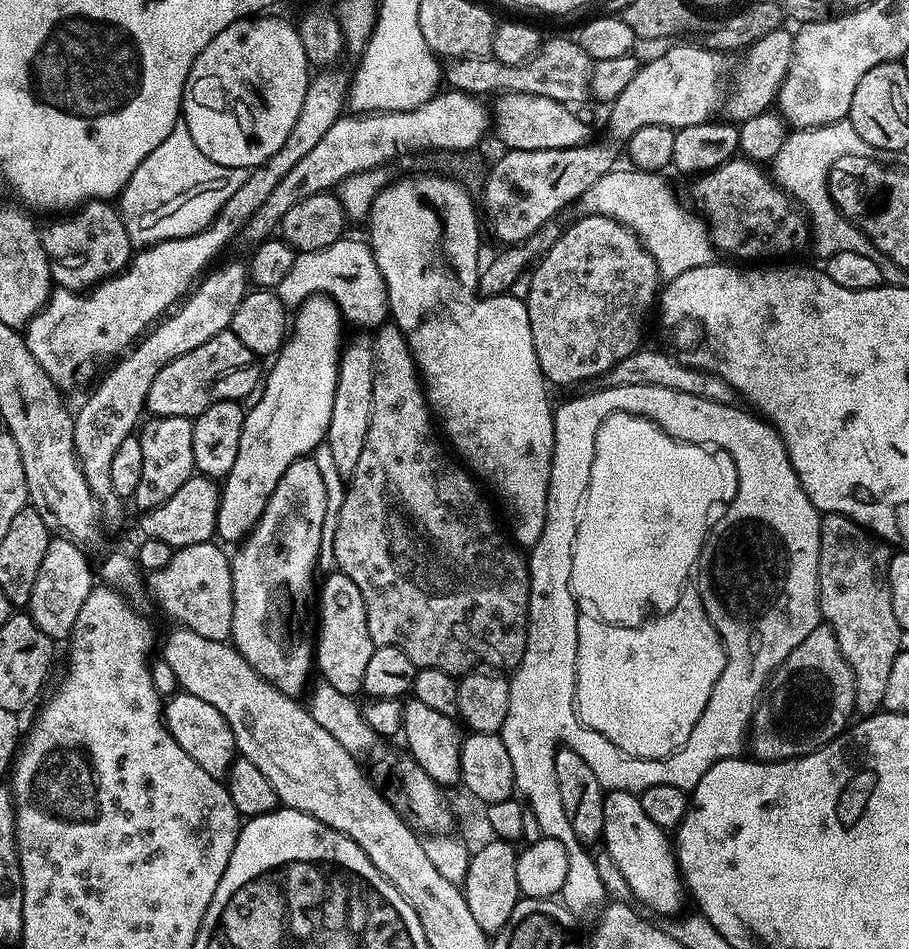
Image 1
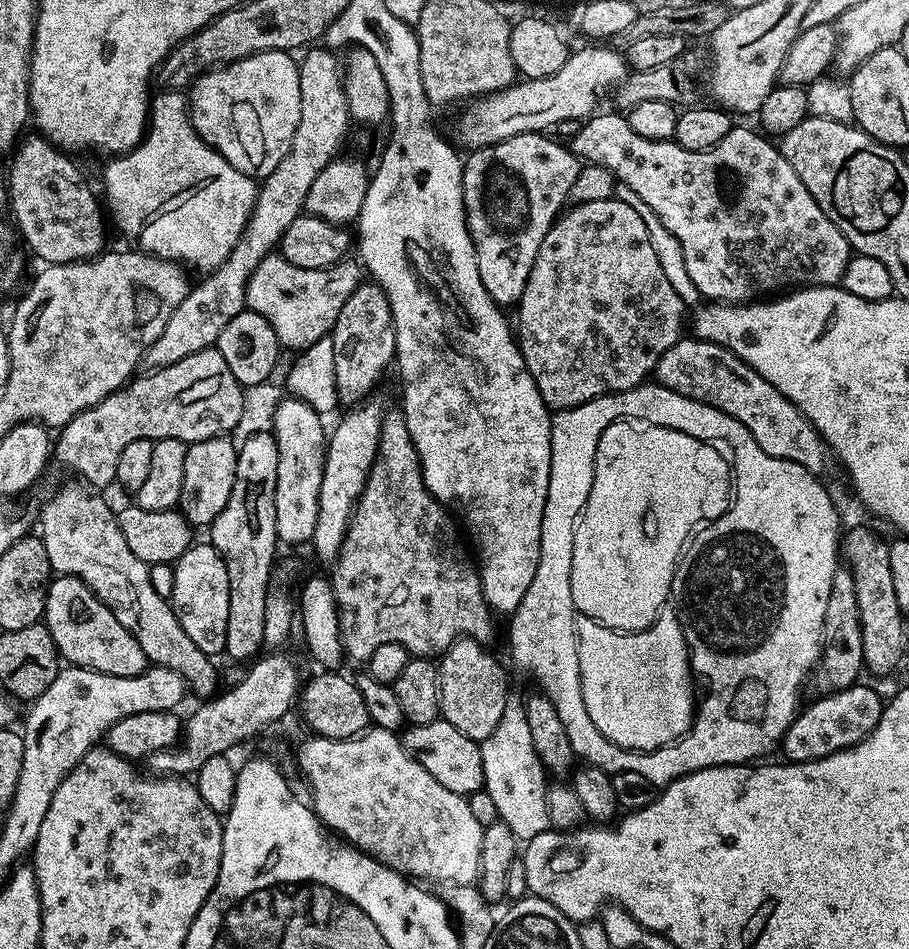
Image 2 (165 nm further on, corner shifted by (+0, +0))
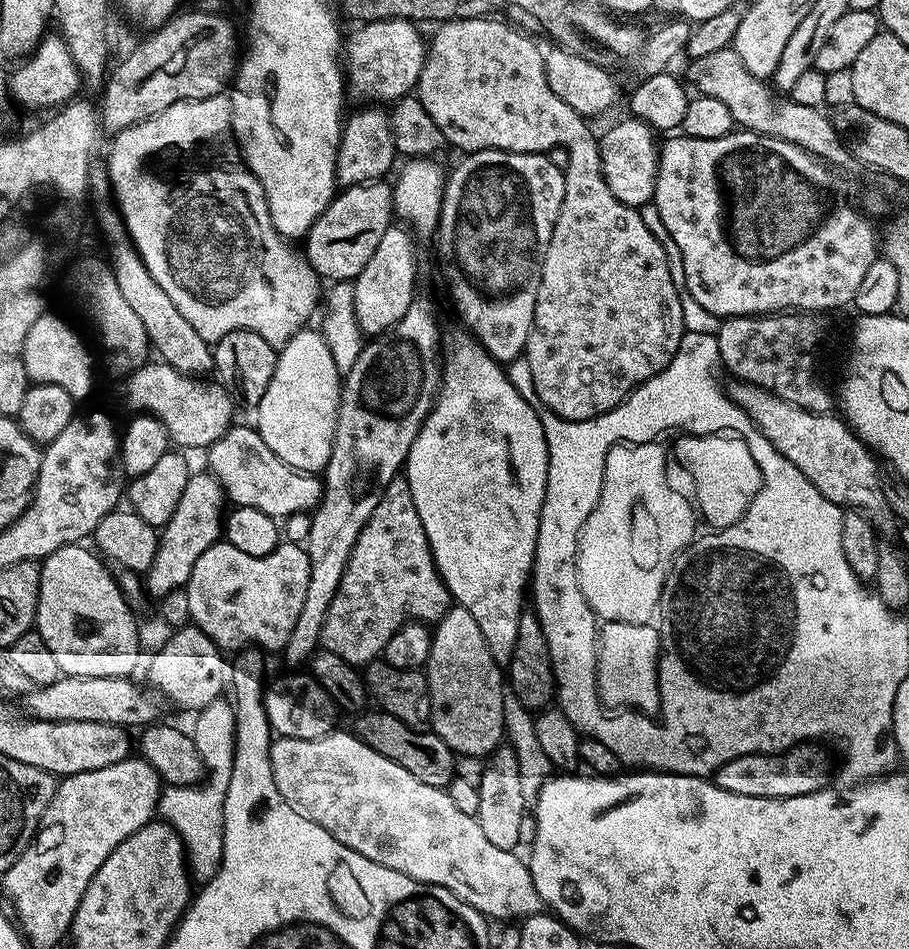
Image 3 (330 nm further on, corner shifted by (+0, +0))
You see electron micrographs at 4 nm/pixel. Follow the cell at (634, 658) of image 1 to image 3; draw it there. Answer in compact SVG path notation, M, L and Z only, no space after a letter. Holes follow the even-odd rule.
M655 623L613 627L612 636L601 635L598 640L598 683L600 699L616 710L635 710L656 714L660 710L660 682L658 661L660 659L660 634Z

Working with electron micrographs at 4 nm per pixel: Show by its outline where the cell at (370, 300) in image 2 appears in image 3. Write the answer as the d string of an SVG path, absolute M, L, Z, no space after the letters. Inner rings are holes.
M391 226L382 237L378 250L370 262L354 279L354 314L365 337L380 336L396 327L396 323L410 310L416 292L416 244L407 227Z

